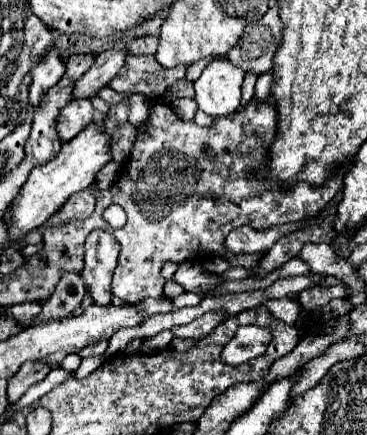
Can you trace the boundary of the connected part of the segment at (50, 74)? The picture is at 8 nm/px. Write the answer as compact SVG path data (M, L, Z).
M48 51L46 57L38 63L38 67L32 69L32 85L30 85L28 99L34 109L40 107L46 91L62 79L64 69L66 67L56 51Z

